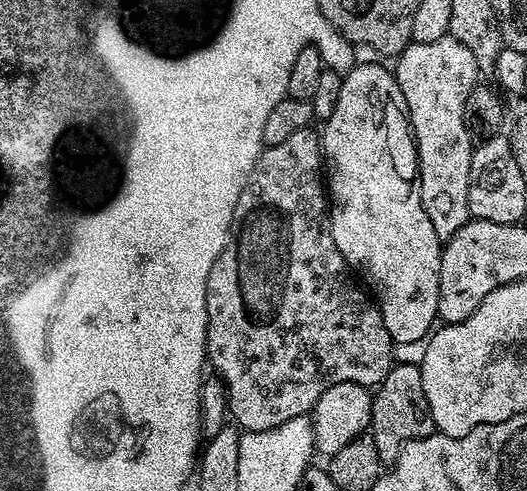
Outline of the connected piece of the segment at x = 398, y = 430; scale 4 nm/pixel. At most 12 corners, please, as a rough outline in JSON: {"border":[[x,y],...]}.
{"border":[[398,362],[373,391],[384,464],[435,433],[422,367]]}

